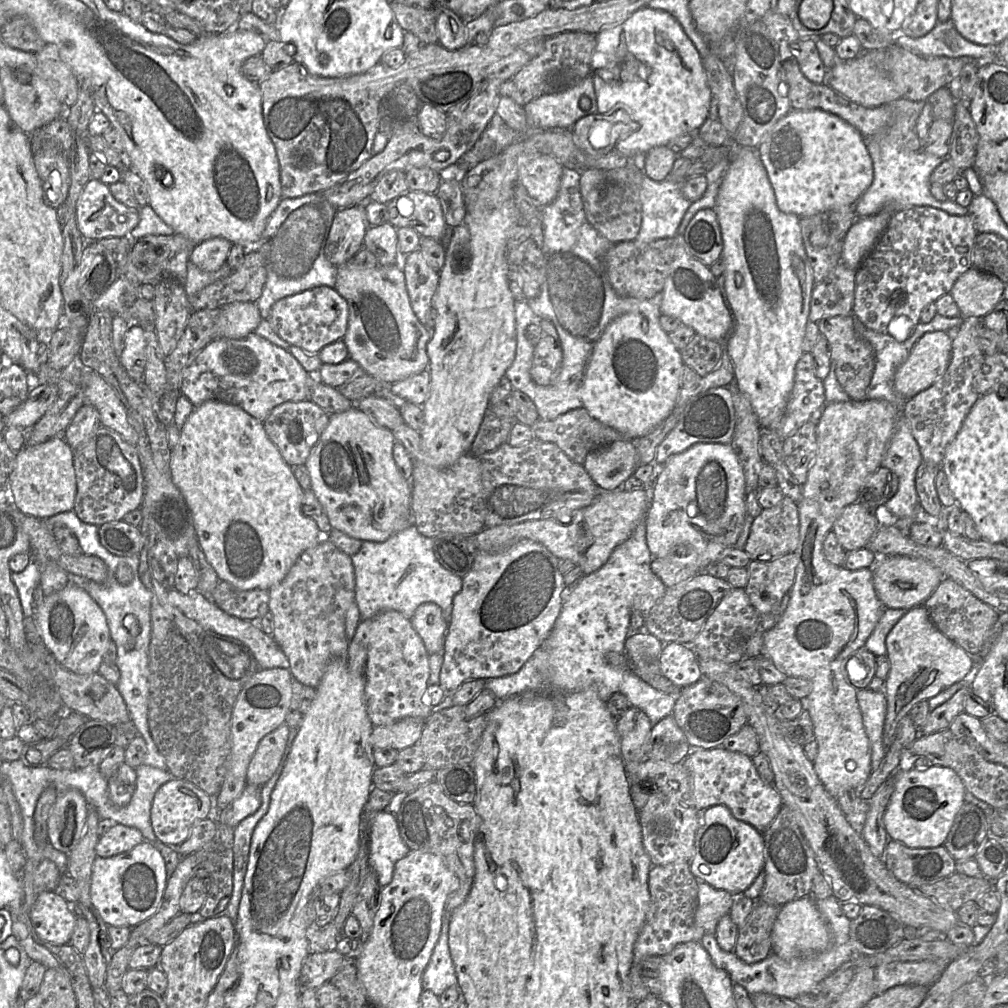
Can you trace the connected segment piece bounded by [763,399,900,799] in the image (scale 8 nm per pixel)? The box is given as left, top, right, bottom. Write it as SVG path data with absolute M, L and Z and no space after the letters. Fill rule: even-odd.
M865 399L827 403L816 426L817 453L807 481L802 485L799 511L799 542L795 551L798 565L791 596L778 622L763 632L763 654L788 677L804 678L811 683L811 692L805 699L805 708L814 727L818 753L814 770L827 792L837 799L844 791L861 789L868 780L871 768L871 744L866 734L862 713L857 701L857 689L847 672L849 659L862 647L883 614L884 607L876 595L873 572L870 568L849 570L830 563L823 552L823 542L843 509L859 500L866 480L881 466L899 417L898 409L889 401Z

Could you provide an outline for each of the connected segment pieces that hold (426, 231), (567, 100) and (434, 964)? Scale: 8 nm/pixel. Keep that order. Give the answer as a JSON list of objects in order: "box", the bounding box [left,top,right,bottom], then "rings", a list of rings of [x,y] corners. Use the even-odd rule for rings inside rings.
[{"box":[386,191,452,246],"rings":[[[407,191],[400,197],[406,197],[413,203],[413,211],[409,216],[403,216],[397,209],[398,197],[386,203],[388,210],[387,222],[395,228],[408,227],[414,229],[421,237],[429,237],[436,241],[440,241],[441,245],[448,246],[451,237],[452,229],[447,226],[442,207],[439,199],[435,194],[428,194],[420,191]]]},{"box":[523,75,597,129],"rings":[[[588,75],[581,80],[575,86],[554,94],[545,94],[537,97],[523,106],[526,114],[528,128],[540,128],[540,129],[571,129],[571,127],[580,118],[597,113],[597,98],[594,90],[594,82],[592,75]],[[582,96],[587,96],[591,100],[591,106],[589,110],[582,110],[579,102]]]},{"box":[422,910,458,996],"rings":[[[445,910],[440,936],[422,974],[423,990],[430,990],[437,996],[440,996],[447,988],[458,984],[448,944],[449,924],[450,916]]]}]

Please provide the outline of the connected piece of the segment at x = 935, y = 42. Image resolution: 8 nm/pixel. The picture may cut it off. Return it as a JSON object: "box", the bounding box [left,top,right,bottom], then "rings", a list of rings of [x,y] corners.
{"box":[895,19,1002,63],"rings":[[[951,19],[938,22],[925,36],[911,38],[897,34],[895,44],[917,55],[935,57],[967,57],[977,63],[1002,63],[997,46],[978,45],[963,38]]]}

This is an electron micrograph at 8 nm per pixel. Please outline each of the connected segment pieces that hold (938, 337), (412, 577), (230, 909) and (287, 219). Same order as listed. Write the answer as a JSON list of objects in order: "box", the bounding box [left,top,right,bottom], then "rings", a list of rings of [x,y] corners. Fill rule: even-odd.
[{"box":[894,331,952,399],"rings":[[[945,331],[925,333],[895,372],[894,389],[909,399],[934,384],[946,371],[952,340]]]},{"box":[351,525,463,623],"rings":[[[415,525],[393,534],[384,542],[362,542],[360,550],[351,558],[355,573],[355,601],[362,620],[373,618],[386,610],[396,610],[411,619],[421,604],[433,602],[441,608],[444,619],[449,623],[453,598],[461,590],[463,579],[450,573],[438,562],[434,555],[433,539],[421,535]]]},{"box":[225,729,298,921],"rings":[[[289,729],[289,736],[281,762],[273,776],[260,789],[261,804],[258,810],[243,819],[234,829],[234,843],[232,847],[234,863],[233,890],[225,912],[225,915],[230,917],[233,921],[237,919],[242,898],[253,831],[257,823],[268,811],[272,790],[281,775],[297,732],[298,729]]]},{"box":[250,192,337,319],"rings":[[[321,192],[306,194],[297,198],[282,198],[269,217],[265,229],[256,245],[250,249],[259,251],[265,262],[267,278],[260,298],[256,302],[262,319],[267,319],[271,308],[278,300],[318,286],[334,288],[337,268],[325,256],[325,244],[337,209],[332,206]]]}]

